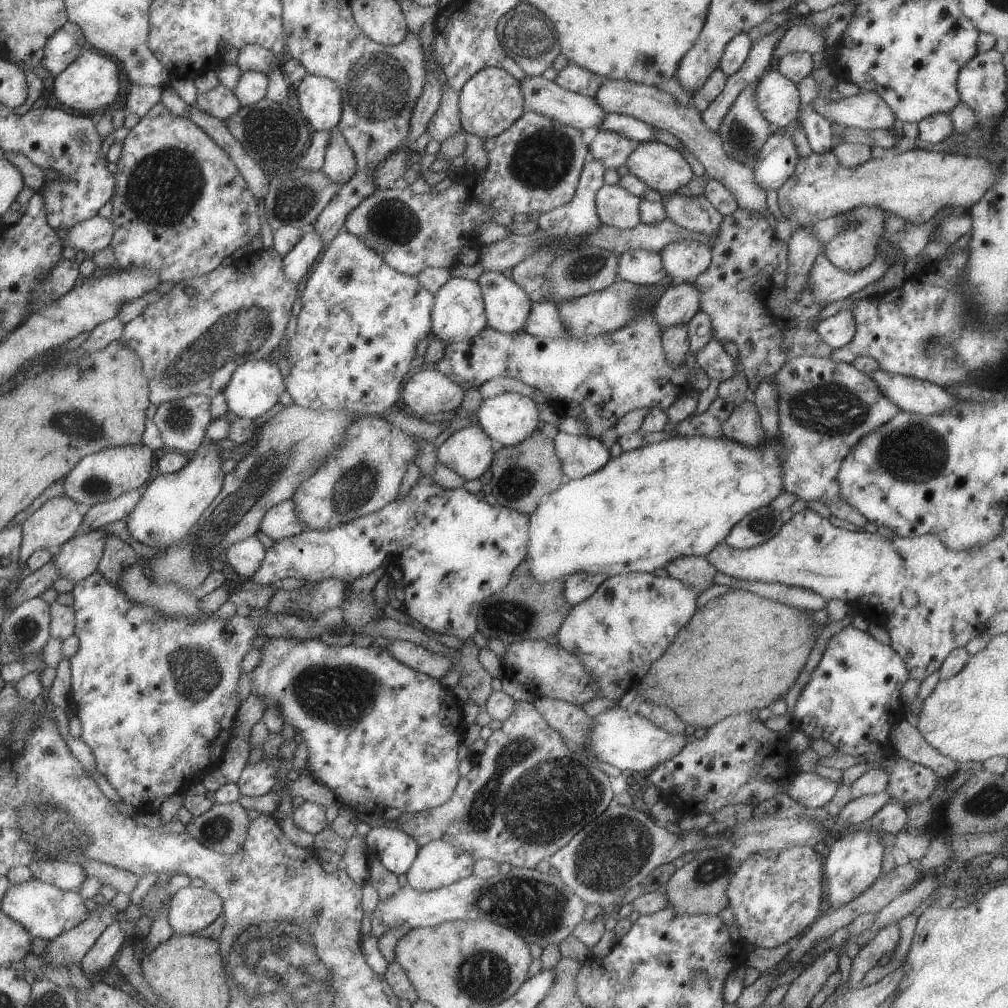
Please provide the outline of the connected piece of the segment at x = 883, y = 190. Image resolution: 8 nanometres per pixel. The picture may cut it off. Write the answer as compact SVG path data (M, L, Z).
M911 149L900 154L888 154L878 159L869 159L859 166L844 167L833 153L811 153L805 158L798 158L793 174L776 190L778 209L782 216L791 223L798 223L801 227L830 216L845 213L861 205L880 208L902 218L906 223L923 224L933 217L936 211L944 207L969 210L986 190L989 190L1000 175L1000 166L992 165L983 157L959 155L955 153L938 153Z

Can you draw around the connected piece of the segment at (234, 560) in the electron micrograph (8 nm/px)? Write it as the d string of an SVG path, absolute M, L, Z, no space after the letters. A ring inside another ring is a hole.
M251 535L228 546L221 559L229 564L239 576L252 578L252 574L262 565L265 551L266 549L256 535Z

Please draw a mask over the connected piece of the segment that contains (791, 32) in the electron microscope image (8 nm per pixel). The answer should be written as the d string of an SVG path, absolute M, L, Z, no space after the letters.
M795 25L783 33L773 49L773 58L781 58L794 52L814 52L827 50L822 34L810 25Z

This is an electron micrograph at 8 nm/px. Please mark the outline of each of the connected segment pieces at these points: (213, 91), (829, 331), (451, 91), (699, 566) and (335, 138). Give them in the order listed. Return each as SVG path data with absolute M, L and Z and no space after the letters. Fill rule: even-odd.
M219 83L204 93L196 94L196 106L199 110L223 121L227 116L231 116L240 104L232 90Z
M841 310L836 315L820 320L814 329L827 346L838 349L851 340L856 326L849 310Z
M448 84L440 87L440 101L435 114L429 120L426 131L429 132L429 140L443 142L449 136L461 129L459 120L458 92Z
M693 555L674 558L663 567L671 578L680 580L700 593L712 586L712 578L716 573L704 557Z
M337 126L329 131L321 170L333 181L346 183L357 171L351 148Z

